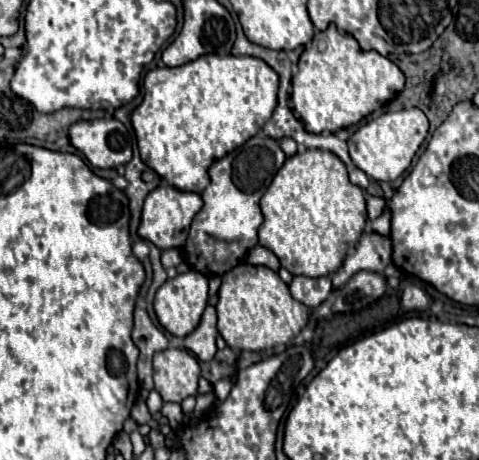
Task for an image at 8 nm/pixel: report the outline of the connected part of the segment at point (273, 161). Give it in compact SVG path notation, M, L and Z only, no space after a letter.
M254 135L242 147L238 147L236 151L218 159L210 167L210 179L212 181L202 193L204 207L194 217L192 227L188 231L188 241L186 241L186 247L184 247L186 261L196 271L200 271L204 275L222 275L222 273L234 269L236 265L240 265L244 261L248 249L252 249L258 243L258 227L262 225L262 219L264 219L262 211L260 211L260 197L266 193L268 185L272 183L274 175L280 171L284 161L286 161L286 155L280 149L280 143L276 139L270 139L266 135Z

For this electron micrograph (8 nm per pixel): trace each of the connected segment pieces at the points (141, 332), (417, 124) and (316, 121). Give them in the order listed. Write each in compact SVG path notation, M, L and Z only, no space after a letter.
M140 307L134 311L134 331L132 339L136 347L140 349L140 359L138 359L138 381L144 389L154 389L152 383L152 355L156 351L162 351L168 347L168 339L164 333L152 323L148 313Z
M418 107L382 113L380 117L364 123L350 139L348 149L354 165L362 169L368 177L376 181L394 181L398 179L408 165L412 163L418 147L422 145L424 137L428 135L428 119L418 111Z
M330 25L326 31L316 33L310 47L300 55L298 73L293 75L292 72L288 106L297 119L302 119L308 133L334 133L386 105L402 87L404 75L396 63L382 57L378 51L362 51L352 35L338 33L336 27Z

